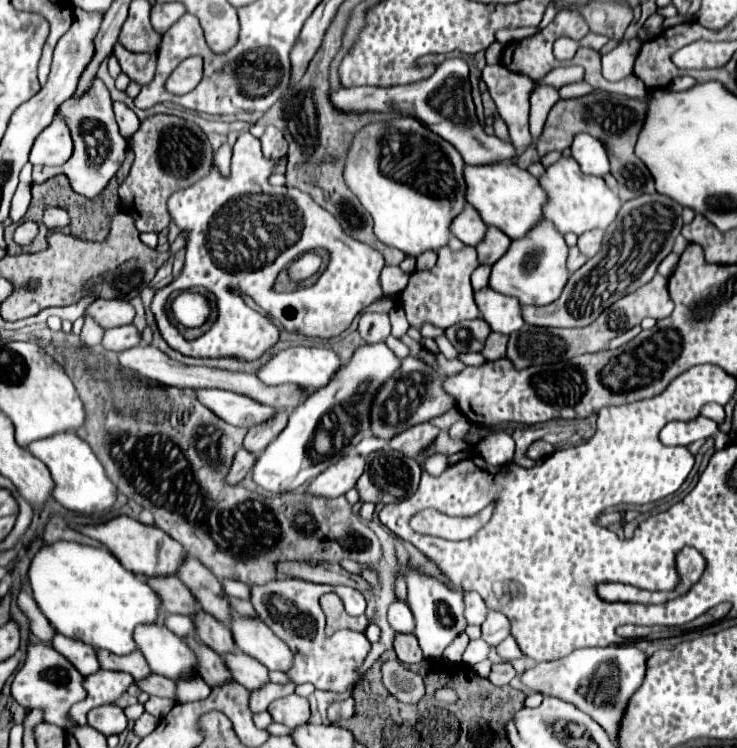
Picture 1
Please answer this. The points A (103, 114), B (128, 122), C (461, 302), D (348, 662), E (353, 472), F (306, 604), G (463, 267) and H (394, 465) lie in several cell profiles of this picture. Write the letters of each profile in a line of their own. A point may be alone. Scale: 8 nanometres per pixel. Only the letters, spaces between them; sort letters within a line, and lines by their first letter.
A
B
C G
D F
E
H

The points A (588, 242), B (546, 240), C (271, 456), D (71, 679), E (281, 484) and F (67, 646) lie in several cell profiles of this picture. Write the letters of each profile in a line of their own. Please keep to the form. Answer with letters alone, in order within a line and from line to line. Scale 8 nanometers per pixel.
A
B
C E
D
F

